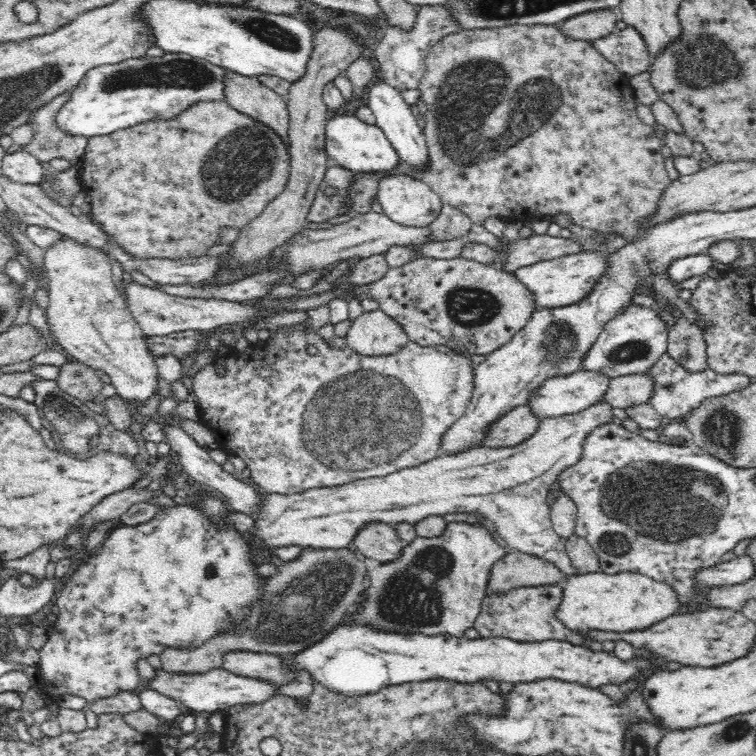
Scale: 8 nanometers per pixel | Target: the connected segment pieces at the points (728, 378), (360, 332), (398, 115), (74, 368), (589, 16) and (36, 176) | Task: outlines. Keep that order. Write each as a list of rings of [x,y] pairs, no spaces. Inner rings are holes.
[[[669,356],[658,359],[648,374],[654,378],[654,383],[656,383],[656,390],[654,390],[650,404],[660,414],[660,417],[670,420],[686,417],[692,410],[702,405],[703,401],[710,398],[722,397],[746,389],[754,380],[744,374],[717,374],[710,370],[687,371],[679,365],[674,365]]]
[[[382,309],[358,316],[345,339],[354,353],[372,357],[395,354],[410,341],[402,325]]]
[[[384,81],[370,84],[366,94],[365,103],[371,108],[375,116],[375,124],[378,125],[392,143],[396,153],[402,162],[414,167],[416,171],[425,171],[430,162],[430,153],[423,130],[418,126],[417,116],[412,114],[410,105],[408,105],[400,91]]]
[[[68,358],[68,362],[59,369],[60,374],[56,377],[55,382],[66,394],[80,402],[102,397],[100,392],[106,379],[94,369],[87,368],[71,358]]]
[[[598,10],[578,14],[569,20],[556,24],[560,33],[574,40],[592,41],[610,34],[616,25],[612,10]]]
[[[25,150],[6,155],[2,163],[2,174],[22,184],[39,185],[44,173],[42,163]]]

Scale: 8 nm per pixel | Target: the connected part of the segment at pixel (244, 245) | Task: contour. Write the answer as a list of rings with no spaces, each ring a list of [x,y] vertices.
[[[324,26],[314,32],[314,48],[311,54],[305,77],[290,85],[287,107],[289,110],[290,139],[290,176],[282,191],[274,200],[266,205],[262,214],[258,215],[249,225],[239,231],[238,238],[232,242],[218,262],[214,276],[206,282],[198,282],[196,287],[221,287],[231,285],[248,277],[247,274],[257,267],[264,259],[270,259],[275,248],[286,244],[294,235],[305,228],[310,207],[316,204],[319,186],[328,168],[328,152],[326,151],[326,125],[330,114],[323,99],[323,88],[334,82],[336,77],[344,74],[346,68],[362,57],[364,45],[357,35],[348,29]]]

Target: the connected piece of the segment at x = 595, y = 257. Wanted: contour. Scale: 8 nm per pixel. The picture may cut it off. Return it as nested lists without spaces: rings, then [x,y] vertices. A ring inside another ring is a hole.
[[[603,251],[588,252],[558,257],[523,266],[516,269],[515,277],[534,293],[535,300],[541,308],[563,307],[585,299],[597,282],[609,273],[609,260]]]

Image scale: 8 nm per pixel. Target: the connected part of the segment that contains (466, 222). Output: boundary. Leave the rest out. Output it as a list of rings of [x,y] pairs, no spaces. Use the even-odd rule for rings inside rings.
[[[443,203],[438,218],[429,224],[428,242],[442,242],[466,237],[472,228],[473,221],[461,210]]]

